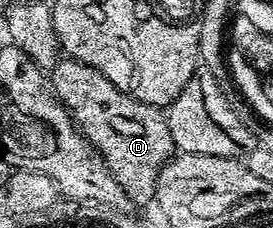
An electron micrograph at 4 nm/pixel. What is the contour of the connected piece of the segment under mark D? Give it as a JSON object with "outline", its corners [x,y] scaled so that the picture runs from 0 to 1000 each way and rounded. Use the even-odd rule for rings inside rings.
{"outline":[[[275,246],[234,250],[201,276],[179,307],[179,355],[201,425],[245,469],[293,583],[363,658],[399,759],[469,846],[473,873],[509,912],[549,890],[568,860],[590,737],[645,671],[608,496],[579,465],[531,456],[484,412],[462,412],[396,351],[366,294],[330,289],[315,263]]]}

